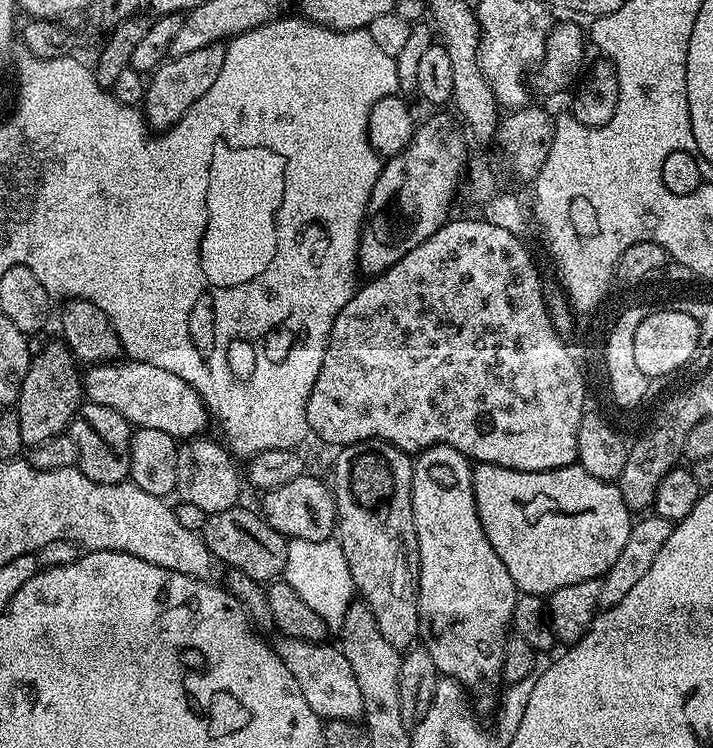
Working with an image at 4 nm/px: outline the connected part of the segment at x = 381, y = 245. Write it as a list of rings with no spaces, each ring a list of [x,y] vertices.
[[[444,110],[433,112],[436,113],[417,127],[411,142],[397,156],[383,161],[378,182],[374,182],[364,229],[360,231],[358,268],[363,275],[365,272],[365,277],[379,276],[394,266],[398,258],[410,254],[414,246],[422,246],[449,219],[448,207],[464,176],[468,148],[464,145],[461,125],[455,119],[452,121]]]

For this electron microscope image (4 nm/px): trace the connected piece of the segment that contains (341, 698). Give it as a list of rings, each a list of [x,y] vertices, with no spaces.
[[[284,636],[280,641],[275,641],[274,647],[286,670],[294,674],[294,682],[302,689],[302,695],[318,714],[321,721],[351,720],[359,721],[364,716],[364,703],[362,690],[358,690],[358,682],[354,679],[354,670],[350,670],[350,662],[346,662],[344,653],[339,647],[328,645],[328,642],[315,644],[309,640],[299,640]]]

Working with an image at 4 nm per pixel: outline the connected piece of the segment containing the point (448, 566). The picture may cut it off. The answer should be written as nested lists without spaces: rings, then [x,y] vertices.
[[[433,444],[415,457],[412,470],[412,509],[420,555],[420,636],[441,677],[456,680],[469,689],[492,684],[504,671],[504,648],[508,644],[512,611],[518,595],[510,570],[494,554],[486,530],[478,518],[472,485],[473,465],[467,456],[445,444]]]

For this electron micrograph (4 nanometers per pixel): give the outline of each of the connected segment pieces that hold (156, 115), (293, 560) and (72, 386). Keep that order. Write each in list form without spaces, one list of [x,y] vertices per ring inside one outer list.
[[[220,42],[207,44],[202,46],[202,50],[193,50],[190,54],[182,54],[165,60],[155,72],[151,73],[142,101],[142,115],[149,129],[167,130],[172,128],[183,118],[186,110],[190,110],[190,106],[194,106],[194,102],[198,98],[202,98],[202,94],[206,94],[206,90],[210,90],[210,86],[214,86],[214,78],[218,78],[218,70],[222,70],[224,49],[225,45]]]
[[[335,539],[322,542],[306,542],[305,540],[288,540],[286,566],[283,579],[294,586],[298,598],[318,614],[329,629],[339,630],[346,618],[346,610],[354,603],[354,589],[350,566],[346,562],[346,554],[342,554],[342,546]]]
[[[63,342],[48,344],[41,352],[37,351],[32,357],[32,364],[26,370],[26,378],[22,382],[20,397],[16,399],[14,411],[20,416],[22,426],[22,438],[25,445],[35,446],[67,433],[73,420],[77,419],[82,401],[85,399],[84,385],[82,383],[82,372],[78,367],[78,361],[73,356],[68,345]]]

